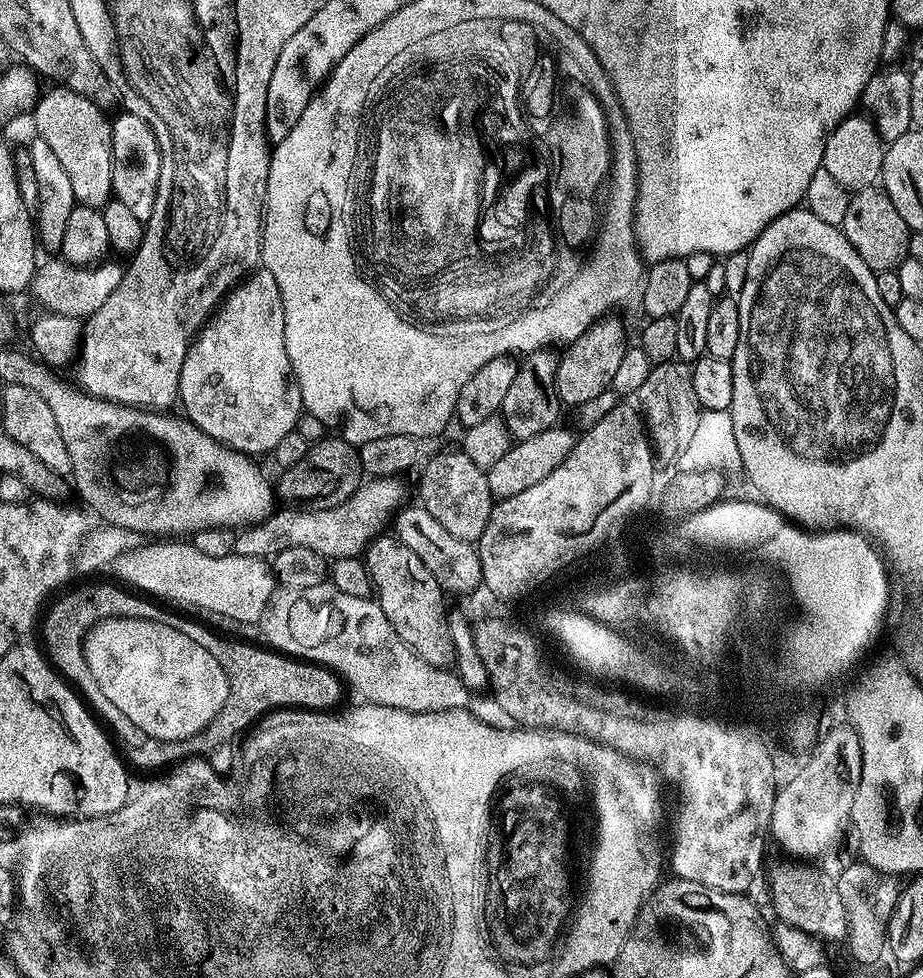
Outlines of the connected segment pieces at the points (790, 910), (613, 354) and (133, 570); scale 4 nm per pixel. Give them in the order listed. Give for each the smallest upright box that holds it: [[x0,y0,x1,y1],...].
[[766,862,848,940],[556,314,629,406],[110,541,276,623]]

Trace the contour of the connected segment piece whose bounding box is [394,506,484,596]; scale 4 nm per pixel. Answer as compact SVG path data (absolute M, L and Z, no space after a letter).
M415 506L416 508L408 508L404 513L397 515L394 520L394 535L396 539L403 542L406 546L410 546L410 550L414 550L414 554L418 558L422 558L422 566L426 566L426 570L430 570L430 574L434 574L434 578L440 583L440 587L445 593L452 594L457 592L458 595L464 596L467 592L472 592L477 587L481 587L484 575L482 574L482 566L480 565L480 554L476 544L468 544L464 540L454 538L454 534L449 534L441 524L430 514L430 510L426 510L423 506Z

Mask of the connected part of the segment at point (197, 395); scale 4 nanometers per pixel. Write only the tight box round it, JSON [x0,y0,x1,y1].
[178,266,304,458]

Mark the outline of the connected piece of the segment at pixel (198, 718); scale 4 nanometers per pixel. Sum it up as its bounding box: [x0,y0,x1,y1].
[82,616,228,742]

